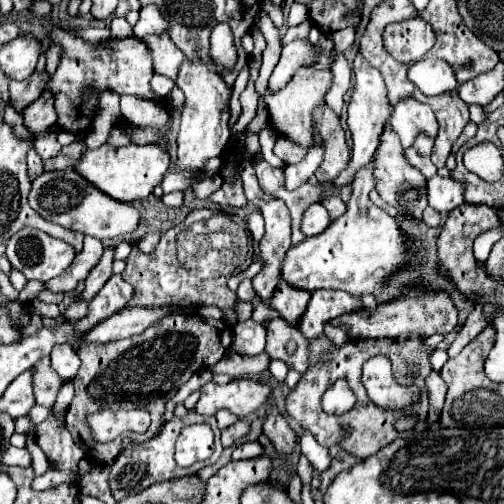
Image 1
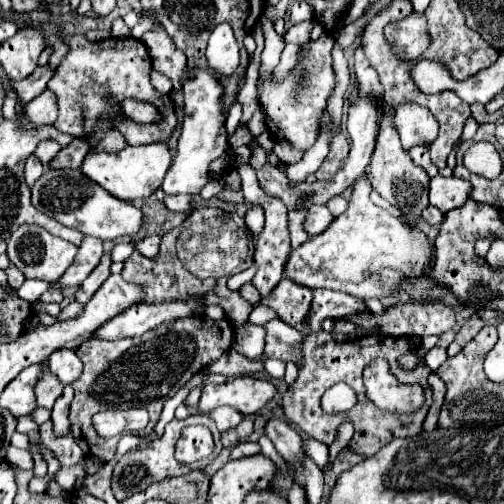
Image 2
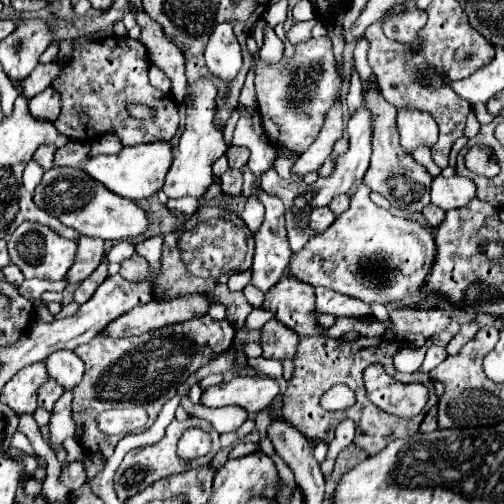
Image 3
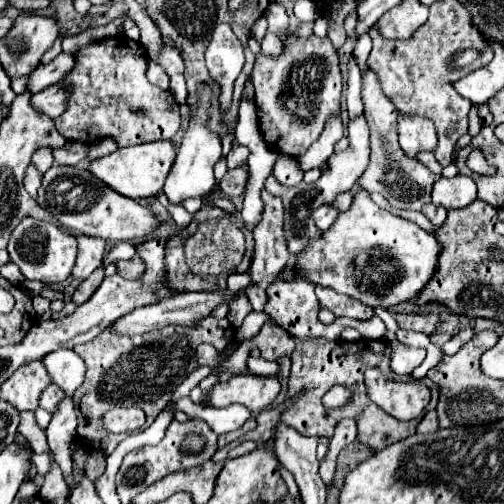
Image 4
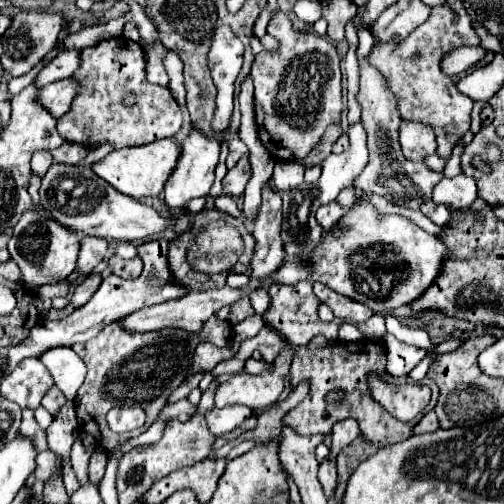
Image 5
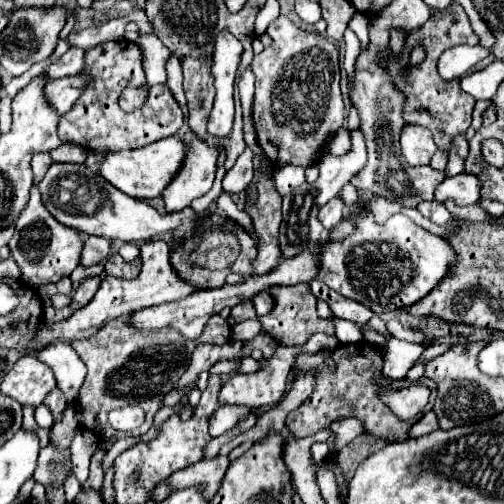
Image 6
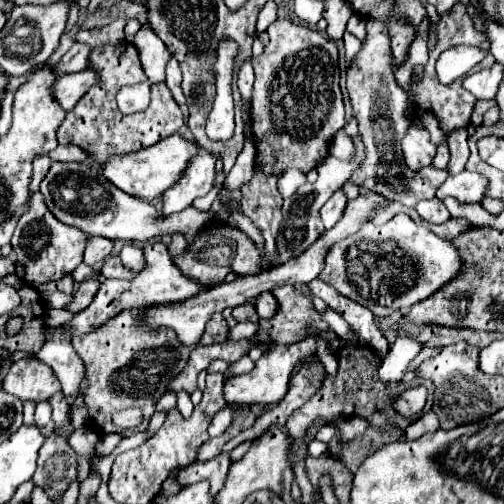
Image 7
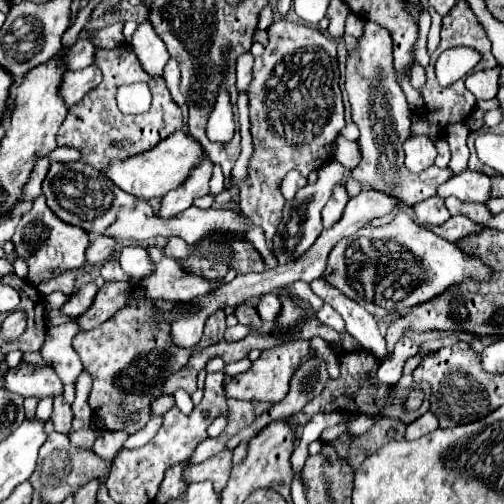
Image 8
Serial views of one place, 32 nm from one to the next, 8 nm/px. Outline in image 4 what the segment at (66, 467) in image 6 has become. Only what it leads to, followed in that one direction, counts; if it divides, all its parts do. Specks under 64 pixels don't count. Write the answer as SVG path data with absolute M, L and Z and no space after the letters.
M34 454L34 464L36 464L36 472L40 476L46 476L52 466L52 456L50 454Z

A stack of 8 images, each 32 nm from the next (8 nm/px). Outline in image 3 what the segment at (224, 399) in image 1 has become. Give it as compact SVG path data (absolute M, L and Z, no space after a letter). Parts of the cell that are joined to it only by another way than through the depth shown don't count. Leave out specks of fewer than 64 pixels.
M234 376L230 382L210 386L202 396L202 404L208 408L236 404L254 416L256 412L268 408L278 392L280 386L276 380L258 380L258 376Z

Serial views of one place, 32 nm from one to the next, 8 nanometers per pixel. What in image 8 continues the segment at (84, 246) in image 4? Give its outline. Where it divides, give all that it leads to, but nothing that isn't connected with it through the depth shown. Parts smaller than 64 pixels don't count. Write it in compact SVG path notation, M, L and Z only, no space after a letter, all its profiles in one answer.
M98 236L92 240L90 248L88 248L88 262L96 264L96 262L104 262L116 248L116 240L108 238L108 236Z

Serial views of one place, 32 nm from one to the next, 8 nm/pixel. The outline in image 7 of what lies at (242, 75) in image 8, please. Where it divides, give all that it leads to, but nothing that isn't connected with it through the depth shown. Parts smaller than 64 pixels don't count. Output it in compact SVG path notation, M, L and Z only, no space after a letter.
M252 58L244 60L240 70L238 70L238 90L246 104L250 104L250 92L252 92L252 82L254 82L254 72L252 72Z

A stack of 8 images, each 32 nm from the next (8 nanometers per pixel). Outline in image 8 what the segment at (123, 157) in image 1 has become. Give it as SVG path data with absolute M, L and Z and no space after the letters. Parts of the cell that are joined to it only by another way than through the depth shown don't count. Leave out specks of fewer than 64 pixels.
M174 132L166 140L162 140L156 148L142 152L140 156L132 156L132 160L124 160L124 164L112 164L112 168L106 170L108 178L122 188L124 192L136 196L136 198L156 198L164 196L170 190L176 190L184 184L184 180L190 176L190 172L200 166L204 160L204 148L194 140L194 136L184 132Z

